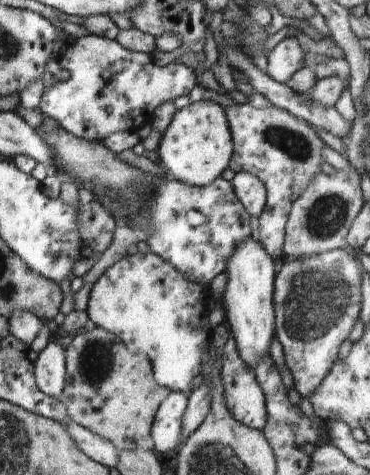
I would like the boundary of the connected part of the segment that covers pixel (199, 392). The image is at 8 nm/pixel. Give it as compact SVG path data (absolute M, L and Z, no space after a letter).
M197 383L195 388L188 395L188 404L182 419L182 441L189 439L189 436L199 427L205 419L210 408L210 392L208 384Z

